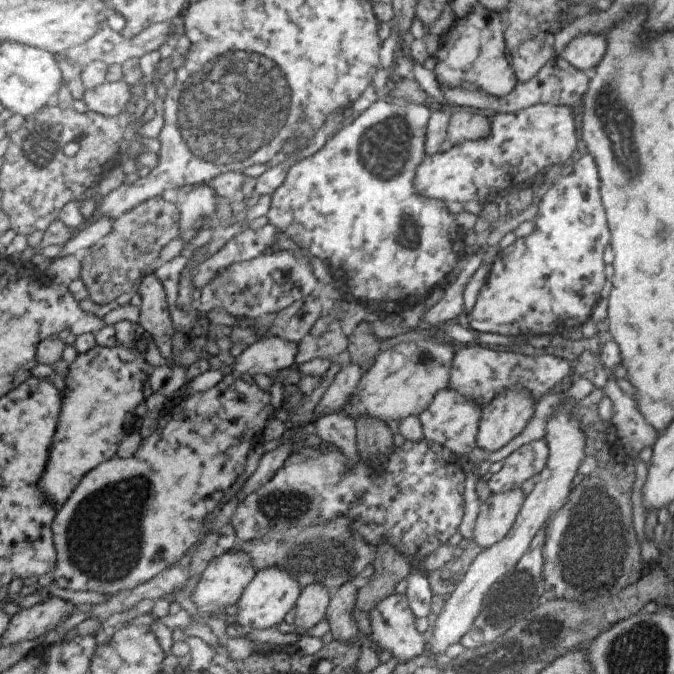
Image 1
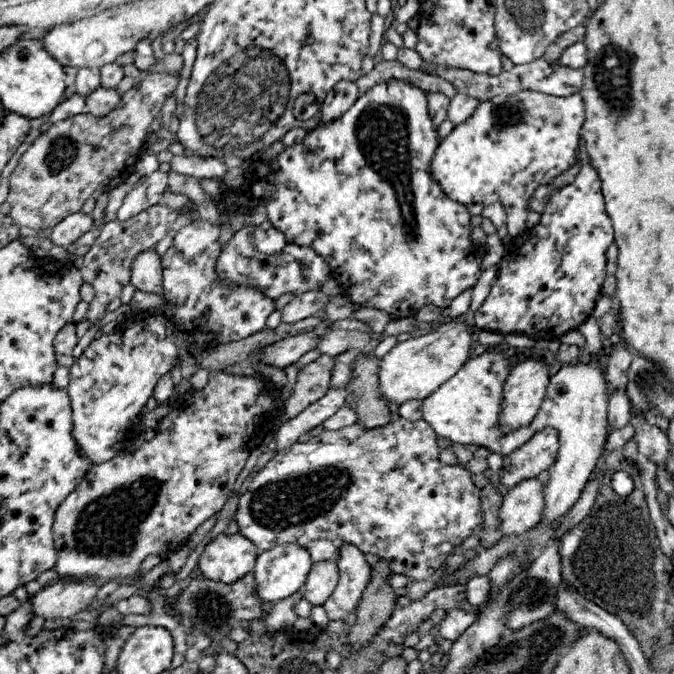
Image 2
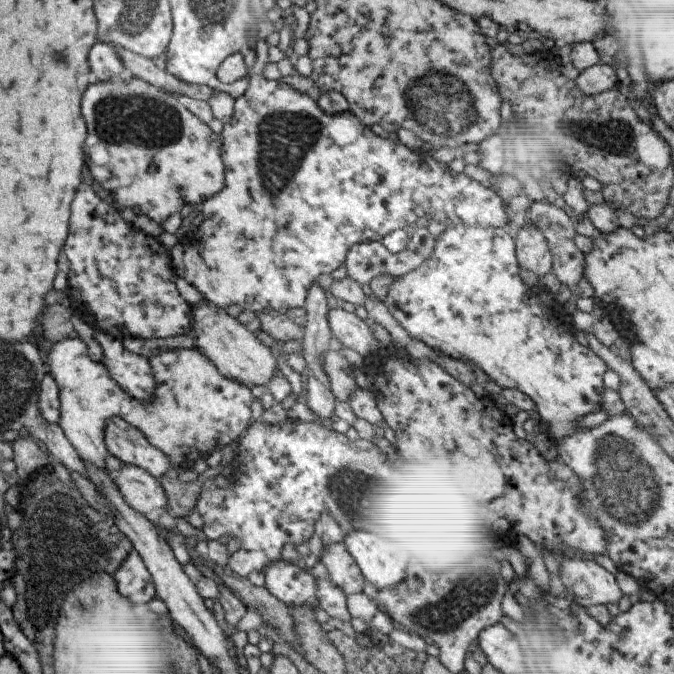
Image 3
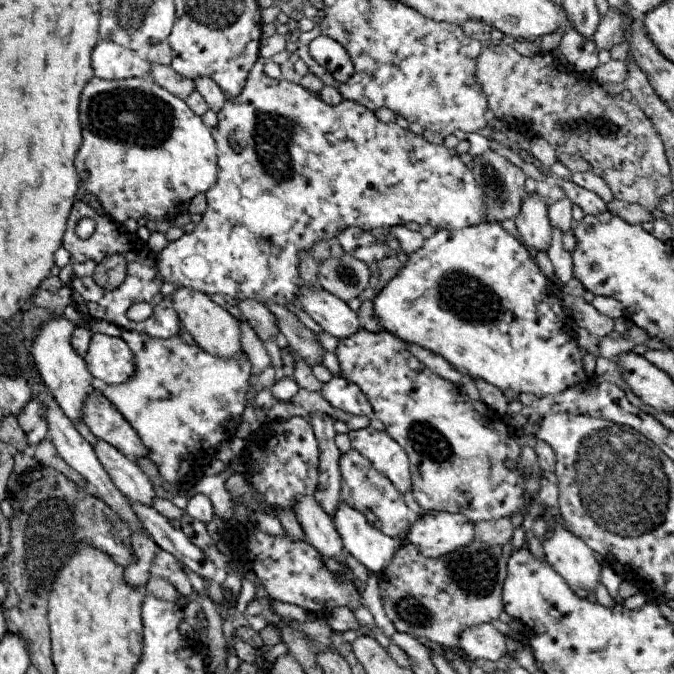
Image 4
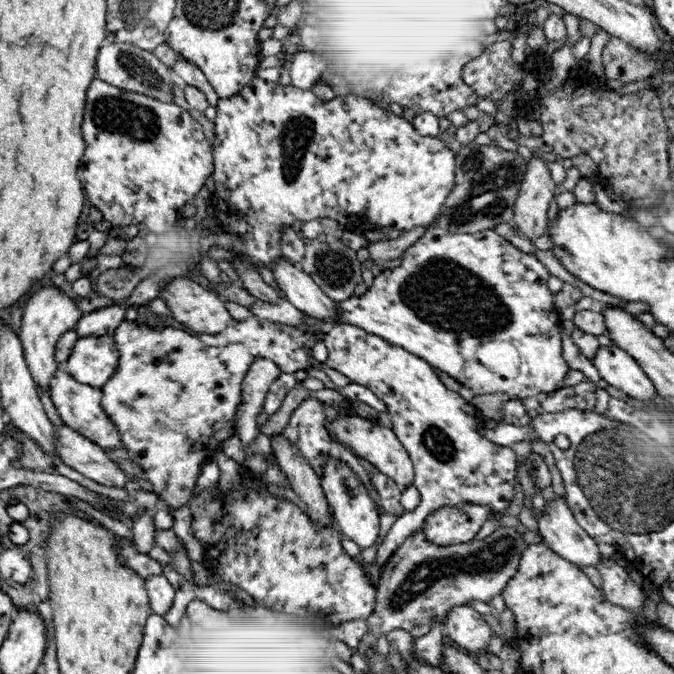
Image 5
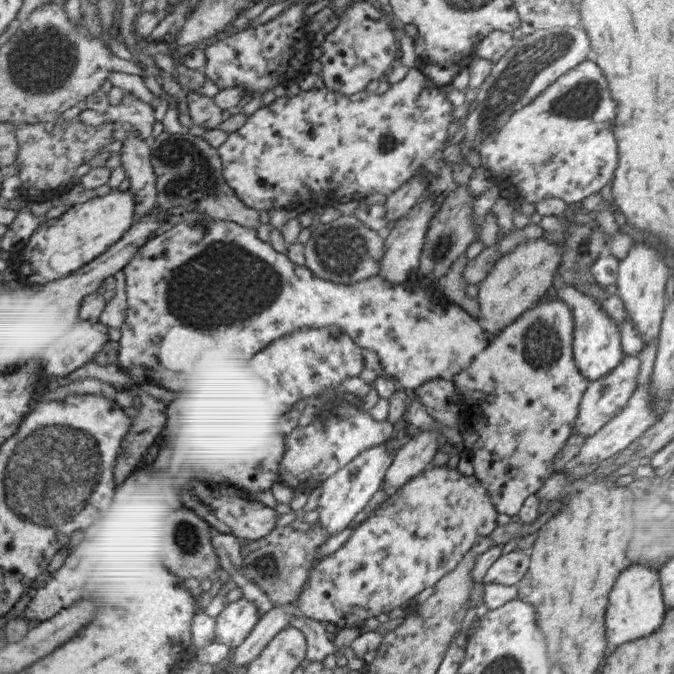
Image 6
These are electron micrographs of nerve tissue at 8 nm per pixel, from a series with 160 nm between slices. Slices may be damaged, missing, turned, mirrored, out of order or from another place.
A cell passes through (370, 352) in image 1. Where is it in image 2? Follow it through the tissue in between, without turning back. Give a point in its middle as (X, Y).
(365, 401)

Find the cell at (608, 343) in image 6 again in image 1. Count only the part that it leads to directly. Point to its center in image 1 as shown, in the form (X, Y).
(503, 419)

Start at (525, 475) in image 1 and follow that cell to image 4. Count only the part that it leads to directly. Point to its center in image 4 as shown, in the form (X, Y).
(107, 424)

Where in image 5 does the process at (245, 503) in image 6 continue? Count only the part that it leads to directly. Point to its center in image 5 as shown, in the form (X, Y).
(457, 525)

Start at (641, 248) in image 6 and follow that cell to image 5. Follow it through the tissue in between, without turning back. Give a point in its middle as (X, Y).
(48, 316)

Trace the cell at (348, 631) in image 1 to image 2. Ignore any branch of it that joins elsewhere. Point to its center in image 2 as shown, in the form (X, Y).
(354, 572)

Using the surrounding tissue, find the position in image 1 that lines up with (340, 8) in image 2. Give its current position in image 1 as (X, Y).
(342, 23)

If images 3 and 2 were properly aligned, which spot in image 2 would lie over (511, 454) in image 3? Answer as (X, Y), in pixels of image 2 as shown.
(161, 454)

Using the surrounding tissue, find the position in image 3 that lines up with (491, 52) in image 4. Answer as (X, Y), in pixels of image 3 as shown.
(491, 52)

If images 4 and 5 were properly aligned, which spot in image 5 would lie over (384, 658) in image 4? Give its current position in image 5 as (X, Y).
(388, 658)

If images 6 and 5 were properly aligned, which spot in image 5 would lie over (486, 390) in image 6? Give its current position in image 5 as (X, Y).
(203, 377)

